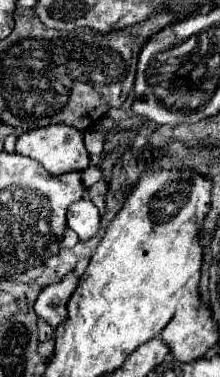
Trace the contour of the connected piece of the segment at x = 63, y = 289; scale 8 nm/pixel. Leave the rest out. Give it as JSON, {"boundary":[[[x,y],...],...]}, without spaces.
{"boundary":[[[69,273],[63,281],[43,287],[35,301],[35,313],[41,319],[49,321],[51,327],[57,327],[67,317],[65,305],[69,301],[71,293],[75,291],[75,285],[77,285],[77,277],[73,273]]]}

